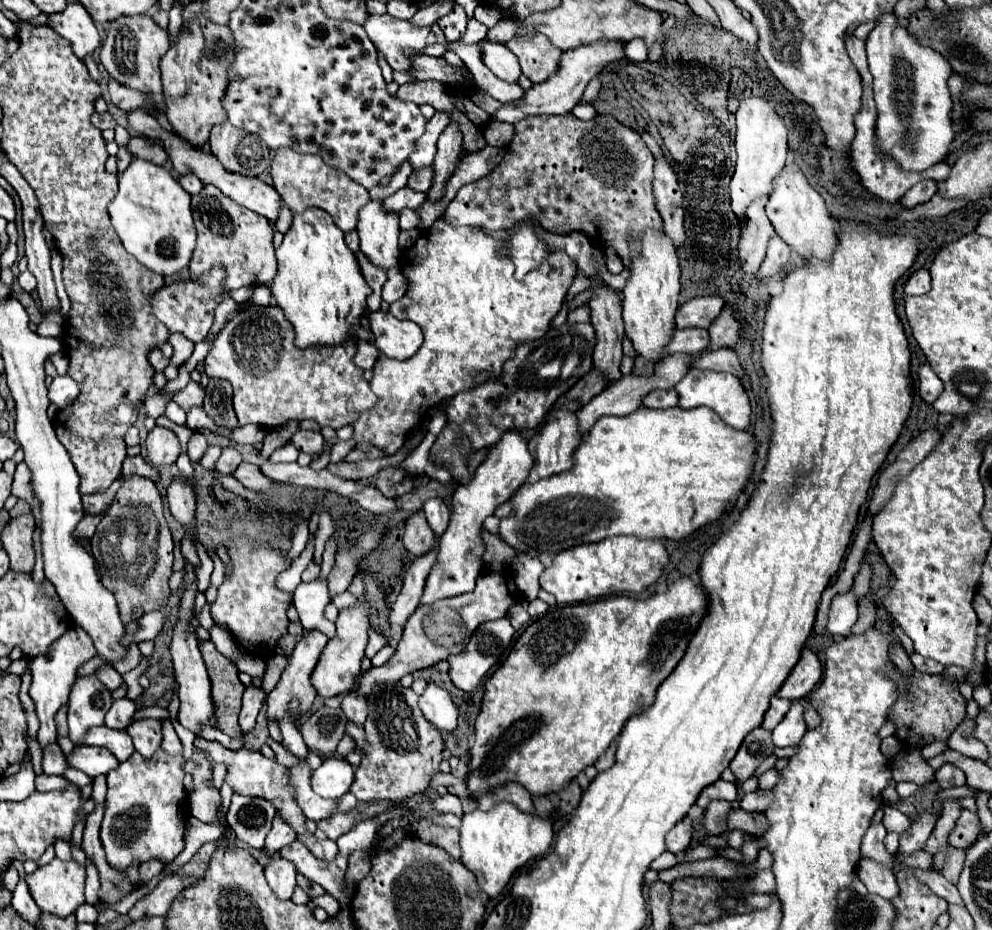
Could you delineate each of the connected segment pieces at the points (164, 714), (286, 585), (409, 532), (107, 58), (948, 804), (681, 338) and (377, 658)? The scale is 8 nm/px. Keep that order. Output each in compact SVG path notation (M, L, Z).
M151 706L142 710L135 712L133 716L134 720L144 719L144 718L153 718L157 720L170 719L170 715L167 709L161 708L159 706Z
M316 534L308 540L308 544L306 544L306 548L304 548L304 552L298 556L298 560L294 560L292 562L292 568L288 568L288 570L284 570L280 576L278 576L278 586L282 588L282 590L290 590L290 594L296 590L296 586L300 584L300 574L302 574L302 570L310 564L310 560L312 560L312 554L314 554L314 538L316 538Z
M418 510L406 520L406 532L404 532L404 546L408 548L410 554L420 556L430 550L434 544L434 534L428 522L424 522L424 512Z
M146 14L124 16L124 18L116 18L108 24L108 38L100 50L100 62L104 64L104 68L108 70L108 74L114 80L118 80L130 88L136 88L140 92L152 92L152 96L162 112L164 104L160 98L162 82L160 82L158 62L166 54L168 48L170 48L168 32L164 28L160 28L150 16L146 16Z
M944 800L942 806L944 806L942 816L938 818L938 822L936 822L936 826L934 826L934 830L932 830L926 846L924 846L924 850L930 852L930 854L936 854L936 850L938 850L940 846L944 846L944 842L946 842L950 830L954 828L954 824L956 824L956 820L958 820L958 816L960 816L960 810L962 810L962 808L956 804L956 800Z
M684 328L684 330L674 330L670 344L664 348L664 354L694 354L698 350L704 350L710 344L710 334L702 328Z
M390 645L382 648L371 660L373 667L380 667L384 665L394 655L395 648Z

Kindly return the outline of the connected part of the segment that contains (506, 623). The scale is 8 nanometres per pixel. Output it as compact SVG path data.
M508 618L480 624L464 652L448 658L454 686L464 692L474 692L486 672L500 660L500 646L510 646L512 636L514 628Z

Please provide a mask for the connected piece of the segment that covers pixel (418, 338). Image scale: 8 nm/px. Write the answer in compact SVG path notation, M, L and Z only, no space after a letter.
M372 312L370 328L376 336L376 348L388 358L408 360L422 346L422 330L410 320L398 320L390 312Z

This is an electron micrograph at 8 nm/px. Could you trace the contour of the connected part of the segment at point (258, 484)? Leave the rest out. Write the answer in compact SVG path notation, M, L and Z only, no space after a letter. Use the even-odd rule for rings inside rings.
M242 462L238 466L238 470L234 472L234 476L238 478L238 482L242 482L246 488L250 490L268 490L272 486L278 486L274 480L268 480L260 470L258 466L254 464L248 464L248 462Z

